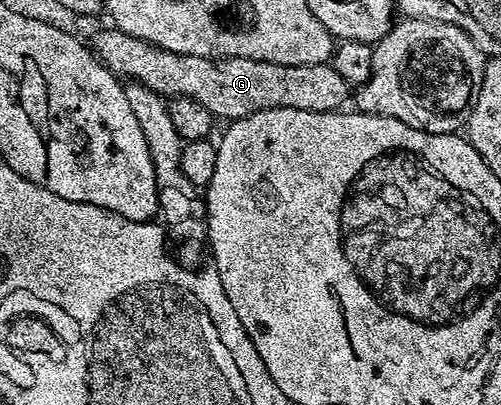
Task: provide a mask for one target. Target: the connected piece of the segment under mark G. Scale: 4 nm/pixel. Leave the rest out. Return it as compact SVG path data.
M116 27L101 29L91 40L91 48L98 61L117 75L118 78L138 81L143 83L151 92L162 99L174 97L186 97L193 99L195 103L203 103L207 111L214 118L225 117L226 122L237 121L240 117L251 115L255 111L264 109L278 109L279 107L291 107L299 111L315 111L316 113L332 113L340 110L345 100L350 100L351 87L335 71L332 63L324 65L280 65L279 63L267 63L256 61L246 57L227 57L213 60L199 55L179 55L175 51L163 51L154 45L148 45L143 39L135 39L135 35L127 35L125 31L119 31Z

